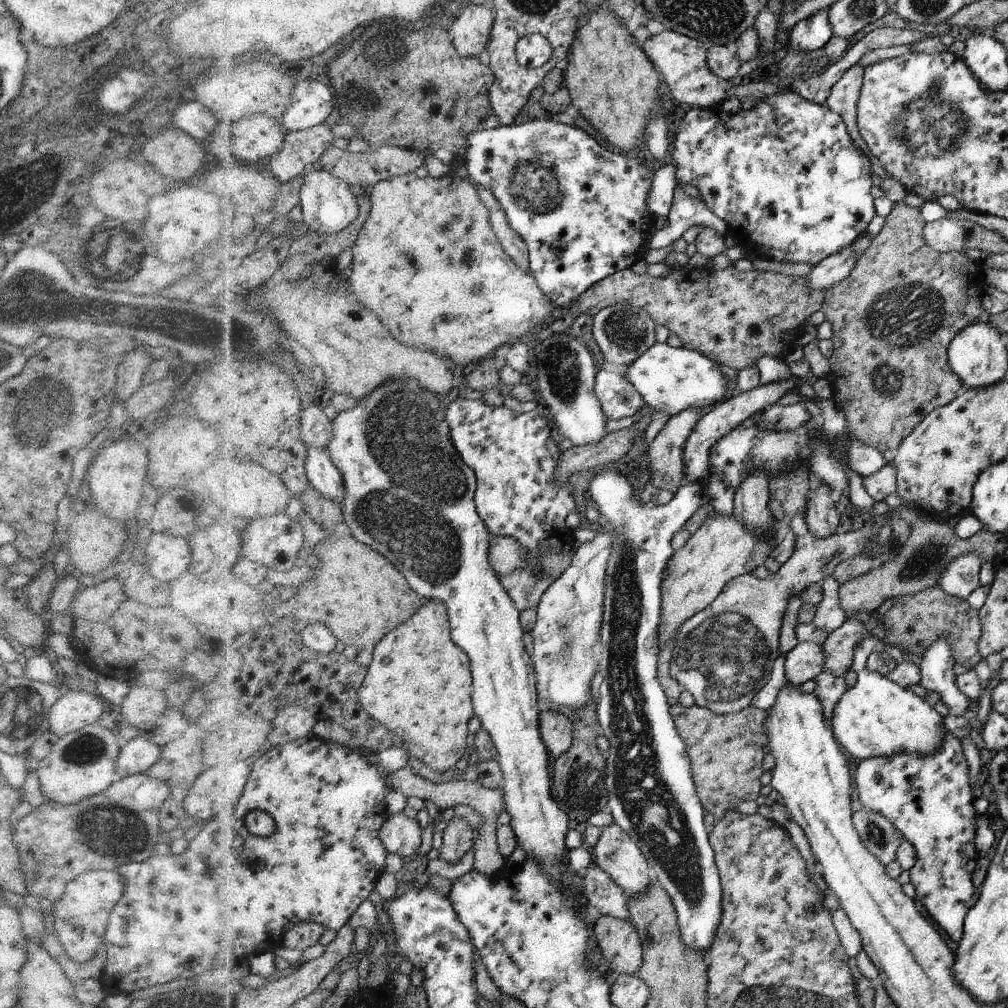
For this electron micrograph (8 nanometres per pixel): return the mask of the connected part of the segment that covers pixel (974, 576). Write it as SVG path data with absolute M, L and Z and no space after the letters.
M962 554L948 564L936 585L951 596L967 600L968 596L979 587L982 564L982 560L976 554Z

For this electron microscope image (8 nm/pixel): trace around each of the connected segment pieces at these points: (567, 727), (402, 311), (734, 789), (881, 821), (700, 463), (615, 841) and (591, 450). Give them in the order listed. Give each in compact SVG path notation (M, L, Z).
M544 709L542 712L542 741L550 750L550 755L558 759L570 746L572 746L573 727L571 720L552 710Z
M414 172L391 180L381 181L373 188L370 195L373 201L373 210L353 247L355 257L351 265L353 270L350 273L349 281L353 284L352 292L361 303L380 314L380 317L384 320L384 325L399 342L444 354L457 369L460 369L470 366L470 362L480 361L479 363L482 364L487 362L486 358L491 361L490 356L494 357L494 352L496 353L500 346L506 346L510 342L525 342L530 337L538 335L541 327L550 321L549 317L554 314L553 302L542 292L537 284L537 278L529 270L518 268L514 264L514 260L510 260L510 256L505 252L501 240L496 238L493 225L490 224L489 210L486 209L484 202L480 202L478 192L472 186L469 178L456 176L455 173L448 174L444 178L432 178L429 175L426 178L420 178Z
M680 703L674 704L673 712L674 721L677 722L678 733L680 733L681 737L684 738L685 745L688 748L689 760L693 761L693 776L694 781L697 782L698 796L701 797L702 804L706 806L707 811L713 814L715 819L718 820L722 819L728 810L732 810L732 808L734 808L734 806L736 806L740 800L756 801L758 794L760 794L762 760L764 760L764 756L768 756L768 754L764 754L764 748L766 748L766 744L769 744L769 736L765 728L766 720L769 719L769 712L766 710L760 710L760 708L755 708L754 706L750 705L748 708L744 708L744 710L741 712L717 714L716 712L712 712L710 708L703 708L697 705L690 706L690 708L684 708L684 706L682 706Z
M854 812L853 826L861 836L866 849L883 865L893 862L902 843L902 833L878 812Z
M791 376L789 379L782 379L776 382L771 382L770 384L764 384L764 386L758 386L750 390L750 392L733 391L725 401L718 403L716 408L711 412L708 412L706 416L701 418L697 424L694 426L694 430L690 434L686 445L684 446L684 458L683 464L684 469L684 481L683 483L707 483L709 477L709 451L718 440L721 440L726 434L729 434L734 428L738 428L744 420L748 420L750 416L762 413L766 409L776 405L776 402L783 396L787 394L792 394L793 392L798 392L805 389L807 386L807 381L803 378L796 378L796 376Z
M612 823L602 827L602 834L598 843L594 846L592 863L602 868L622 890L627 898L641 896L649 891L653 877L649 874L649 862L645 854L638 848L637 842L621 828L620 825Z
M623 429L604 436L597 444L576 446L563 452L558 460L556 482L564 485L577 472L616 462L628 454L636 438L636 430Z

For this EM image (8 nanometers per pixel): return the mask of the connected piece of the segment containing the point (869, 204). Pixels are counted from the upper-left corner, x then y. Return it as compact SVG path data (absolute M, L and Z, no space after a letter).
M796 92L774 94L766 97L765 100L761 98L750 110L742 109L736 114L724 112L720 107L719 109L694 107L686 113L684 119L680 122L677 133L674 137L671 137L671 140L674 140L672 159L676 162L677 183L696 187L700 191L706 207L724 221L730 231L734 228L740 228L740 232L758 234L758 240L768 240L770 246L774 246L774 248L766 248L768 256L765 258L768 260L785 263L807 263L812 266L819 264L822 260L842 252L844 248L850 248L850 244L854 244L858 240L858 236L862 236L862 232L868 228L870 220L876 214L874 212L874 198L870 194L870 188L872 188L872 170L870 170L872 157L868 155L867 151L862 152L860 148L857 148L853 138L849 136L845 121L837 113L832 112L827 105L818 105L804 100Z

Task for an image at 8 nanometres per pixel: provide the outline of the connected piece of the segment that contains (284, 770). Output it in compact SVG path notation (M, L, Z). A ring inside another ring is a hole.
M313 735L268 751L254 763L253 774L249 778L245 794L233 815L218 815L204 824L195 826L190 835L190 844L181 855L154 853L145 861L128 863L117 868L117 871L125 878L126 888L122 898L112 909L103 936L103 944L107 950L107 963L100 978L103 987L110 994L131 994L134 990L163 985L175 978L198 979L200 972L206 973L206 970L234 971L236 968L243 968L244 964L248 964L250 959L262 952L275 952L283 947L286 934L301 923L316 922L324 924L327 929L342 930L349 924L350 918L358 912L358 908L370 898L370 894L374 893L378 876L387 868L386 858L389 853L382 842L381 831L391 815L387 804L389 792L389 784L380 774L378 766L374 766L362 751L350 750L350 746L346 748L342 744L332 744ZM254 810L270 812L276 818L278 830L272 836L260 838L248 830L246 816Z

